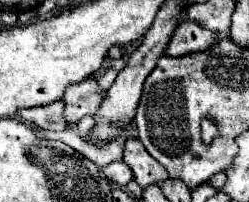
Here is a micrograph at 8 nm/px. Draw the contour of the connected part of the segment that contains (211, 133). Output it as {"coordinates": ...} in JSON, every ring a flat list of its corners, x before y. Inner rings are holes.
{"coordinates":[[204,118,204,120,202,120,202,130,200,130,200,134,202,134,202,142,210,144,210,142,218,136,218,126,214,126,214,120]]}

